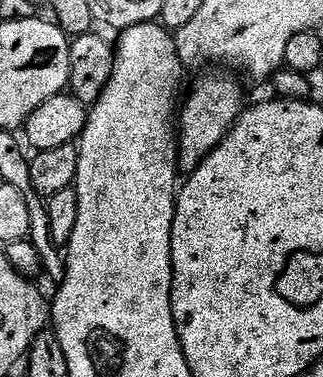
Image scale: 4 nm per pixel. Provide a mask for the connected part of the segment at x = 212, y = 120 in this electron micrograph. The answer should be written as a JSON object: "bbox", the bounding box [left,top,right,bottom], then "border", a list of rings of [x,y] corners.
{"bbox":[176,77,243,175],"border":[[[210,77],[200,78],[191,87],[190,94],[187,97],[185,94],[176,117],[179,170],[186,175],[193,173],[194,168],[226,138],[243,111],[242,93],[232,78],[226,77],[223,81],[213,81]]]}

